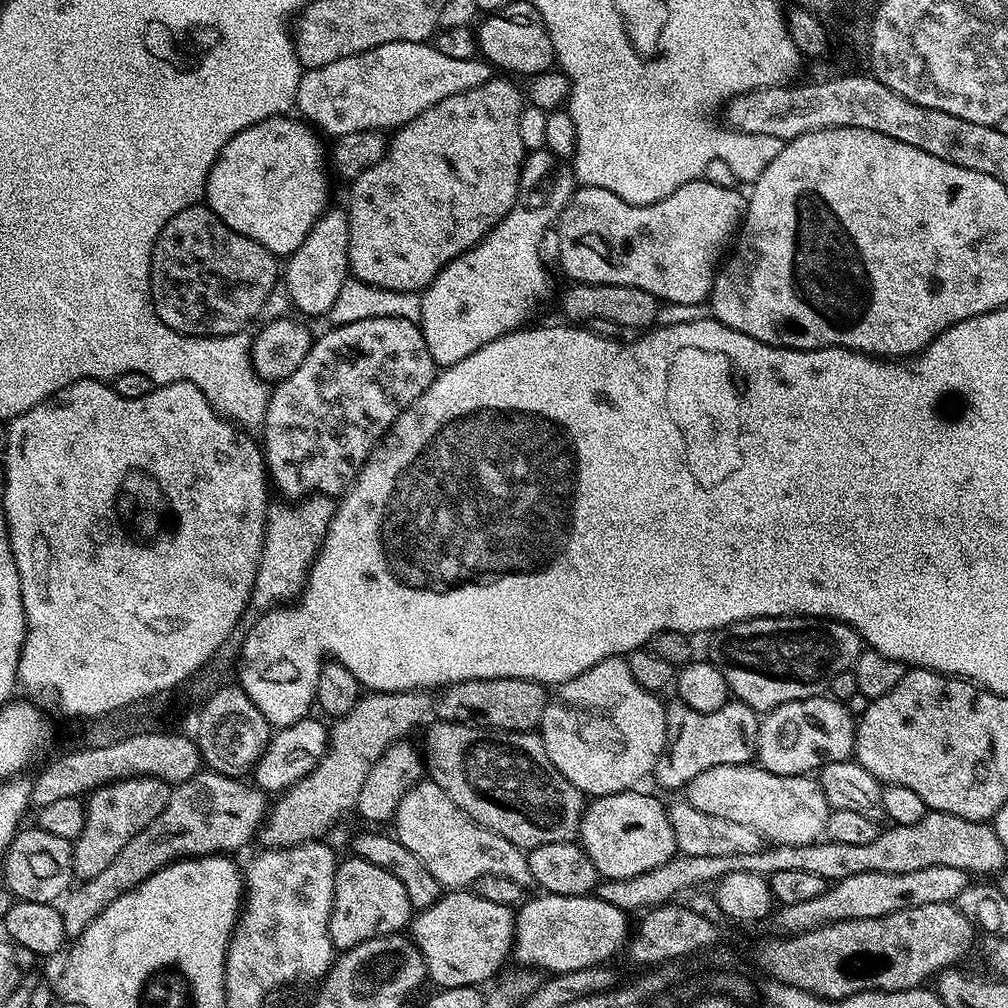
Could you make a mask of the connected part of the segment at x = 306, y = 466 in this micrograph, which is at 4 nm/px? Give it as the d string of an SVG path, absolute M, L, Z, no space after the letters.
M366 318L362 322L350 322L349 324L337 324L329 327L329 332L324 332L315 337L312 341L312 349L310 354L306 354L302 366L298 366L298 370L294 370L294 374L290 374L290 378L281 380L279 384L271 389L268 397L268 405L266 406L266 414L262 425L262 433L264 432L264 440L262 439L262 451L264 453L264 463L266 465L266 475L270 481L271 487L281 492L283 499L288 502L299 502L305 496L313 494L317 496L339 497L348 491L348 487L352 485L360 467L368 460L368 455L373 448L380 443L381 438L387 432L389 426L417 400L422 393L432 385L432 381L438 375L438 366L434 362L434 358L430 354L430 350L424 341L424 335L420 333L419 323L411 320L403 320L402 318Z

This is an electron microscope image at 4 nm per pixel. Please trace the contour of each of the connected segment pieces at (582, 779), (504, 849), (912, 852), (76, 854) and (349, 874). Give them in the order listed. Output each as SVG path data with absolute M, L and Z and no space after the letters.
M611 656L551 693L538 735L558 774L578 786L585 797L627 792L655 769L666 746L668 714L660 699L634 682L625 657Z
M421 779L402 798L394 817L395 824L396 839L422 861L422 866L426 866L445 889L467 889L486 874L510 878L525 890L533 887L528 852L494 834L494 830L486 830L474 822L461 808L454 806L454 802L450 802L442 786L430 779Z
M930 810L922 818L922 822L913 822L910 826L892 824L885 832L884 829L877 831L874 842L866 842L859 846L824 838L814 844L773 844L761 847L760 851L754 854L722 854L718 858L677 854L672 859L662 862L662 866L646 870L646 874L634 874L634 878L601 879L596 885L595 895L599 896L602 902L610 902L610 906L618 906L626 913L636 914L641 910L651 910L661 904L675 901L676 892L696 888L699 884L711 885L731 872L753 872L769 877L780 870L804 870L809 874L820 875L827 882L867 872L906 874L910 870L922 870L926 866L955 866L969 874L999 874L1006 868L1004 856L1006 850L1002 842L998 842L998 834L991 823L967 820L954 814Z
M135 776L129 780L119 780L102 786L91 793L84 804L84 825L79 837L72 845L72 871L77 881L94 878L101 870L106 870L110 862L122 851L122 846L134 838L134 834L146 830L170 798L172 788L165 780L153 776Z
M349 855L347 859L341 859L336 865L334 906L328 927L333 949L353 948L370 938L403 933L409 927L414 916L414 910L410 906L410 898L406 898L406 886L402 886L402 882L398 882L398 878L394 878L394 874L382 870L382 866L374 866L374 862L366 862L354 855Z

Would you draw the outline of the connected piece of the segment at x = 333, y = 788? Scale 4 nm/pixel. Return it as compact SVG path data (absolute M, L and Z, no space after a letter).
M417 690L415 692L368 692L367 694L361 695L359 702L354 706L354 710L350 710L350 714L339 717L339 719L331 725L330 735L328 737L328 749L326 750L324 757L318 762L318 766L314 766L314 770L310 770L310 774L306 774L299 782L297 782L297 784L294 784L291 788L287 789L287 791L277 799L281 799L277 804L275 801L275 803L271 805L264 823L260 825L258 833L259 847L261 849L289 848L295 844L305 844L307 840L318 840L327 837L327 832L330 831L331 828L347 814L347 812L351 813L353 809L355 809L356 803L358 802L358 794L362 794L362 786L366 782L366 774L370 774L370 766L374 766L374 762L378 762L378 758L382 758L382 754L391 746L391 744L397 744L398 741L405 739L405 737L409 735L407 732L410 731L411 728L418 727L427 716L431 717L433 712L434 696L433 693L428 690Z

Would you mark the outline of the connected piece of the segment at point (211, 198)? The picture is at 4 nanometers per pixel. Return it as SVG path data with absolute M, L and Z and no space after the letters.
M288 114L275 116L274 118L266 118L262 122L258 122L254 126L250 126L246 130L242 130L238 134L234 134L234 138L230 138L230 142L226 142L224 149L216 156L216 161L212 164L212 169L208 175L208 181L204 187L203 195L203 199L206 201L208 209L210 209L214 214L218 214L218 218L222 218L222 222L226 222L226 226L230 226L230 230L234 230L238 234L242 234L246 238L250 238L254 242L258 242L258 246L262 246L266 250L270 250L273 256L277 258L287 258L291 256L294 250L298 250L298 246L302 246L302 242L306 238L306 234L310 234L310 230L314 226L314 222L318 222L320 220L320 217L324 215L330 204L330 201L328 201L329 173L326 171L325 145L324 148L320 145L321 137L311 124L300 118L291 120L292 118L293 117Z

